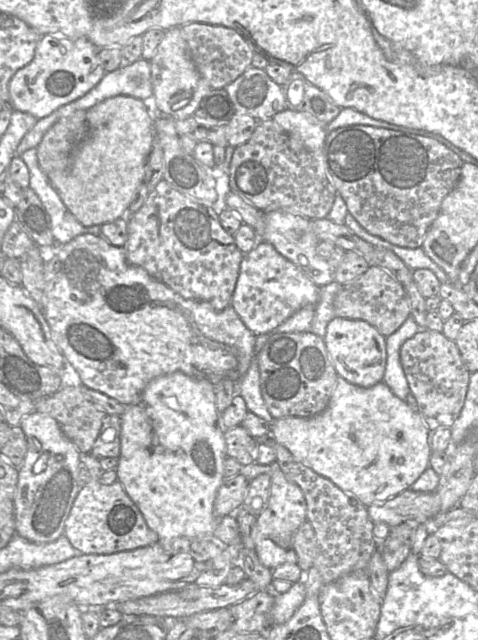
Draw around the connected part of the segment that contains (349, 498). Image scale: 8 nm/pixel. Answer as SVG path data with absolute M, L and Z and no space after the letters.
M271 433L255 439L258 443L265 443L275 450L279 468L288 480L301 488L304 494L307 520L311 523L316 536L313 567L319 571L323 584L329 584L356 570L366 570L372 554L376 551L374 522L369 518L367 507L356 496L343 491L331 480L298 461L286 447L273 438Z

